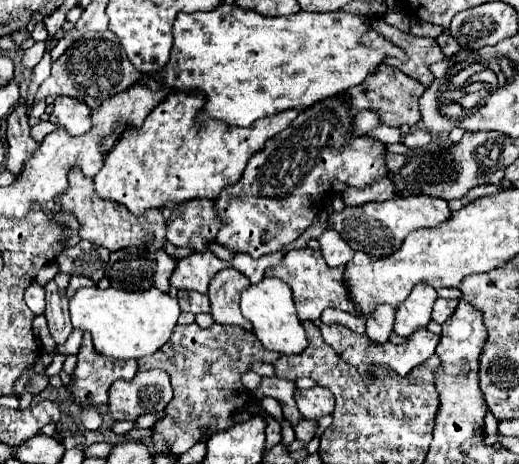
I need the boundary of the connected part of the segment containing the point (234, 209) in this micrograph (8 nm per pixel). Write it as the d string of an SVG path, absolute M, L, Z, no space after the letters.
M340 96L322 100L314 104L312 108L306 108L300 112L300 116L278 136L266 142L266 148L258 154L254 154L240 178L232 188L224 188L220 196L216 198L216 210L220 212L222 224L216 242L232 252L248 252L252 258L260 258L268 252L276 252L282 246L294 242L316 218L316 210L324 200L324 194L332 192L332 182L340 180L348 186L364 188L384 176L386 164L384 154L386 146L374 138L358 136L352 138L352 116L348 112L348 106L342 104Z

